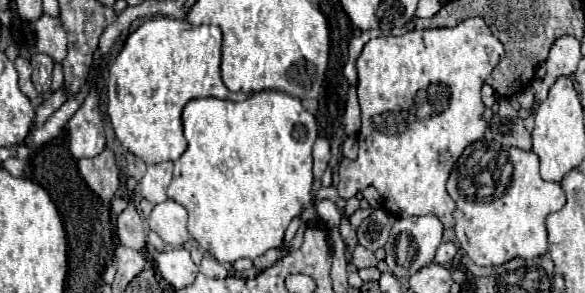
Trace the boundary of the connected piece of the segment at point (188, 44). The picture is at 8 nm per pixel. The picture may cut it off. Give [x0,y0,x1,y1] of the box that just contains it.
[108,17,250,165]

